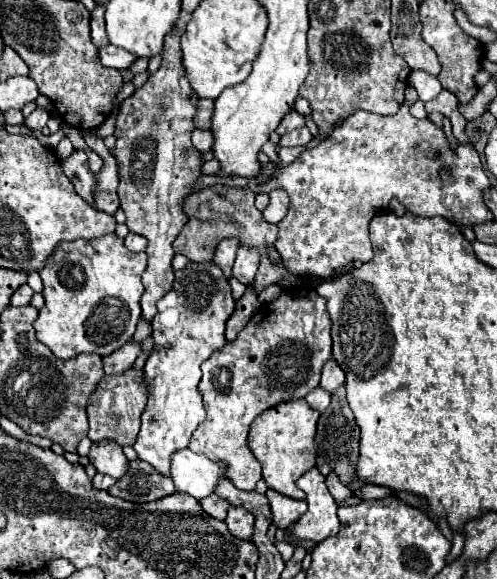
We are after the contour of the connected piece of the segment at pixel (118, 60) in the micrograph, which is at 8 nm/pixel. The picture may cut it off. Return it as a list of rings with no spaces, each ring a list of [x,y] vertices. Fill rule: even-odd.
[[[105,45],[99,49],[101,53],[101,63],[105,67],[113,67],[113,69],[129,69],[131,63],[137,59],[133,57],[133,53],[125,51],[125,49],[117,49],[115,45]]]

